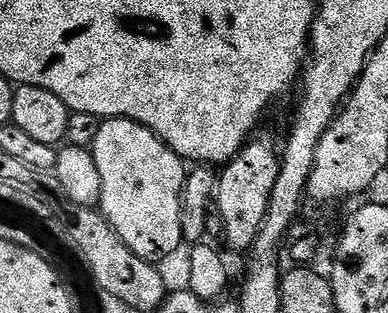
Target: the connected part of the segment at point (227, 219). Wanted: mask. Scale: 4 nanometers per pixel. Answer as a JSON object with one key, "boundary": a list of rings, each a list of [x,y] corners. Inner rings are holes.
{"boundary":[[[246,141],[237,151],[237,155],[220,171],[215,195],[215,210],[221,213],[221,226],[225,229],[225,238],[241,252],[248,251],[253,245],[255,236],[267,216],[267,204],[271,200],[271,188],[279,180],[281,159],[278,147],[269,142]]]}

